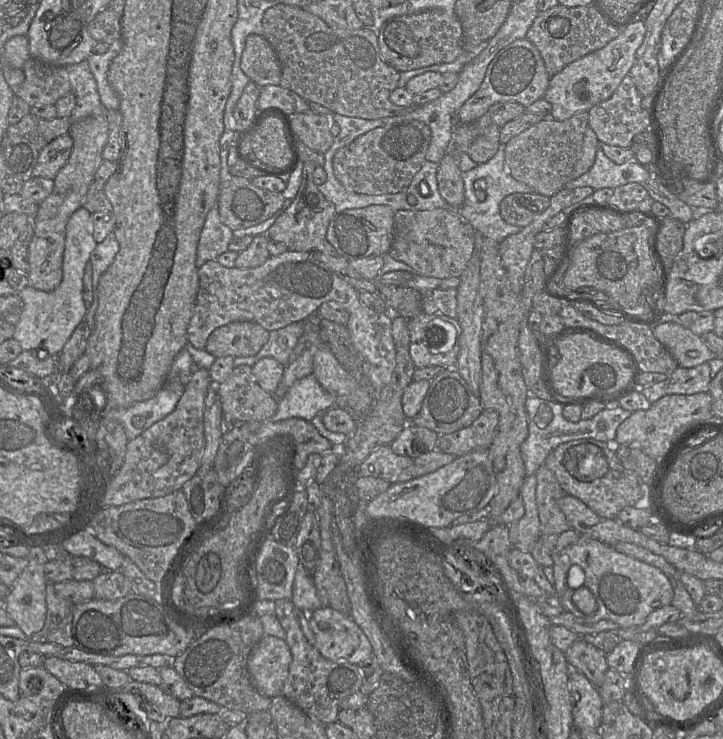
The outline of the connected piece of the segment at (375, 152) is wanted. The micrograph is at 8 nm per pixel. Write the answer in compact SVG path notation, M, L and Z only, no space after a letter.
M397 117L397 121L375 128L345 147L333 157L336 178L347 191L365 195L396 194L407 189L426 161L431 130L419 120Z

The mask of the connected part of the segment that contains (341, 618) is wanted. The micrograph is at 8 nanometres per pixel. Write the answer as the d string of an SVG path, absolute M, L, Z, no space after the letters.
M329 606L308 614L316 647L324 658L359 665L373 656L369 640L350 615Z

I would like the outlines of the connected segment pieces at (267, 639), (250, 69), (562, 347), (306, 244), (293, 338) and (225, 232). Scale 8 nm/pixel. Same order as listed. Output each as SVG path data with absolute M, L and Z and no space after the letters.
M264 635L247 661L250 680L257 692L271 699L282 695L291 661L291 651L285 640Z
M262 35L247 36L241 56L241 69L259 87L280 85L281 63L271 44Z
M573 334L557 340L560 353L551 375L562 400L605 400L624 391L633 380L628 357L620 350L594 340L586 334Z
M304 162L302 180L294 200L268 229L266 235L271 240L284 243L293 251L322 252L330 256L338 256L335 248L326 238L327 229L336 214L336 208L324 197L314 182L313 174L316 167L314 162Z
M294 322L281 329L270 331L269 339L262 349L252 357L235 357L234 367L239 365L253 367L264 357L273 357L282 365L287 366L290 354L305 332L305 322Z
M215 205L208 212L201 230L196 252L197 267L209 260L217 260L218 256L228 250L233 238L233 230L222 223Z

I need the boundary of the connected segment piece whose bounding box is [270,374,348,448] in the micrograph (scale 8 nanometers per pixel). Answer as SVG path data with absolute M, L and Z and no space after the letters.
M313 374L294 382L288 391L278 400L276 413L270 418L279 422L288 418L302 418L311 421L319 433L336 448L345 445L348 436L329 431L324 423L324 413L335 405L336 397L327 392Z

